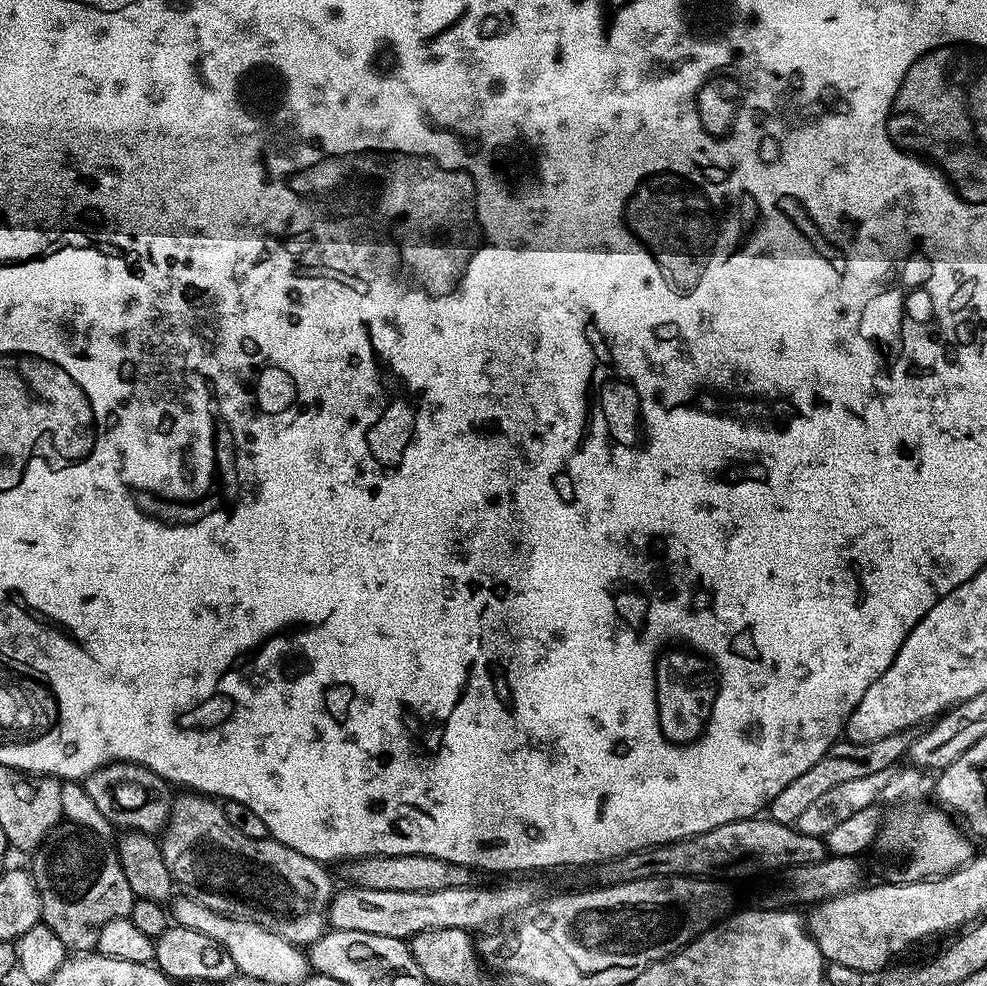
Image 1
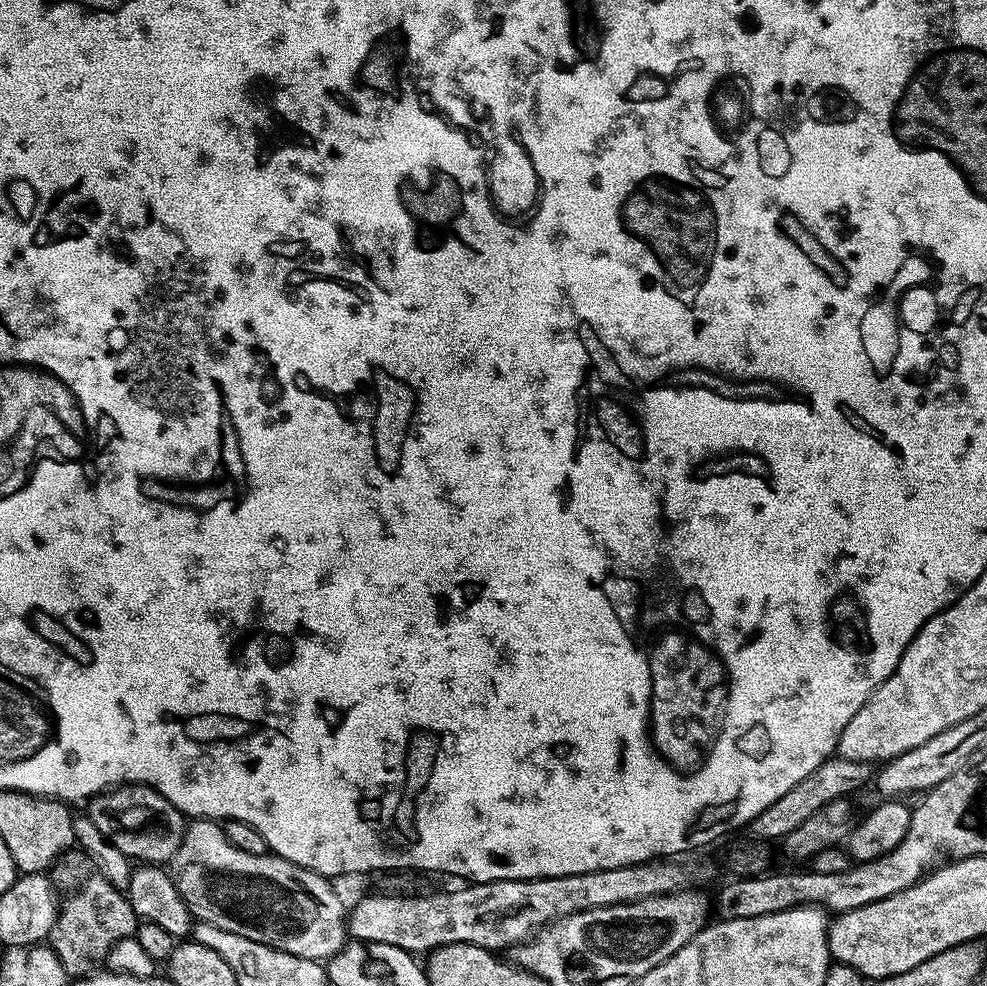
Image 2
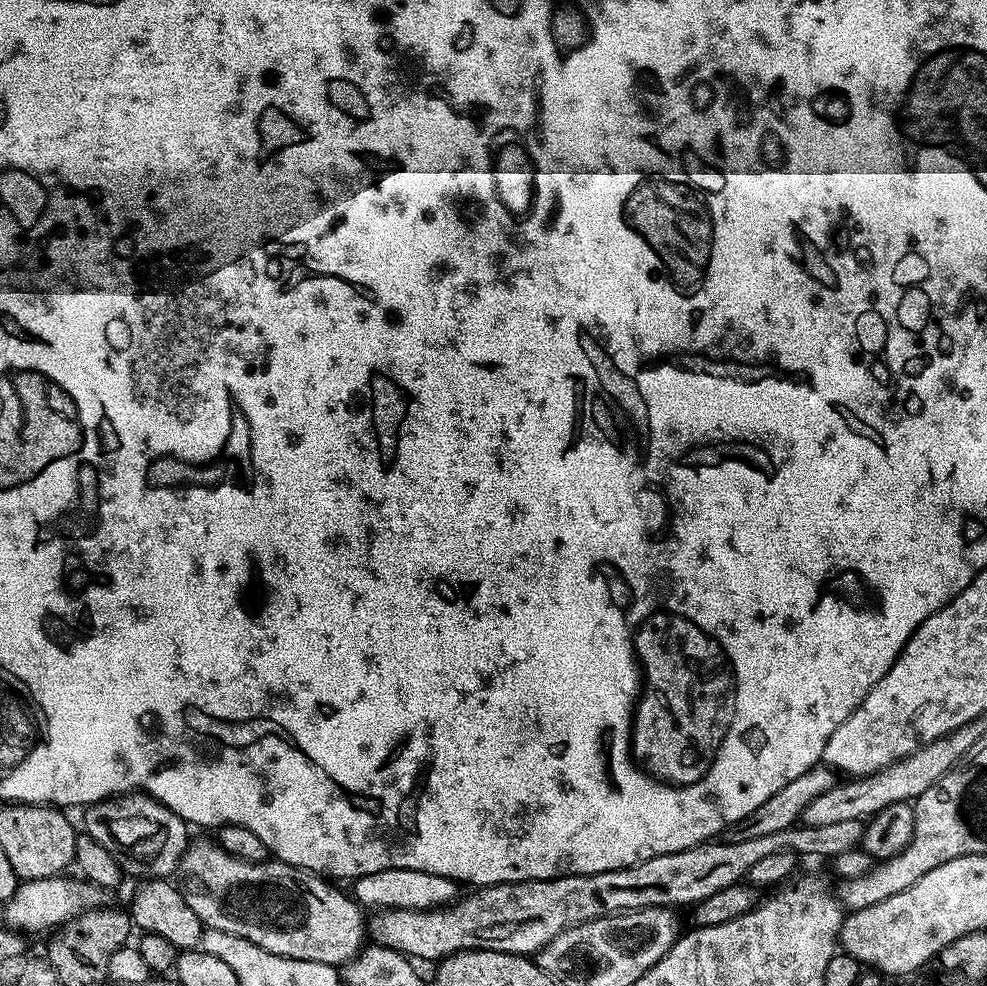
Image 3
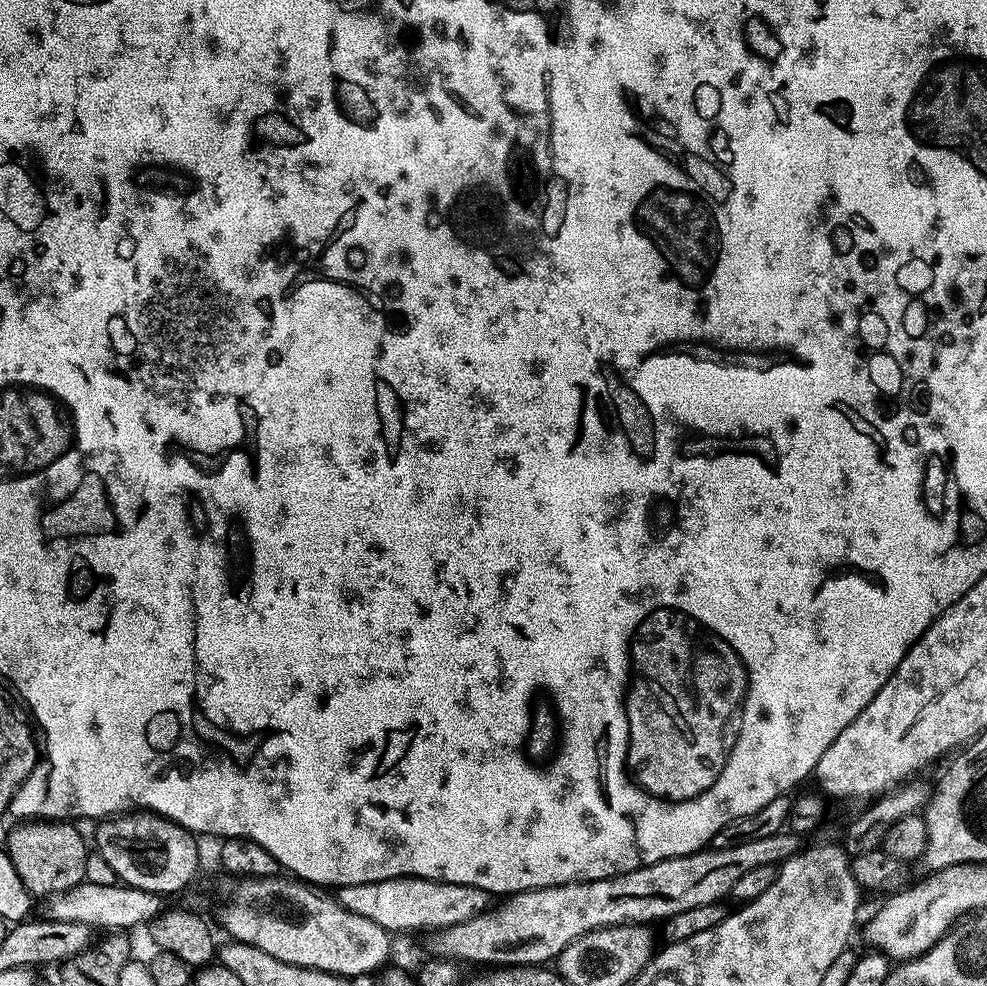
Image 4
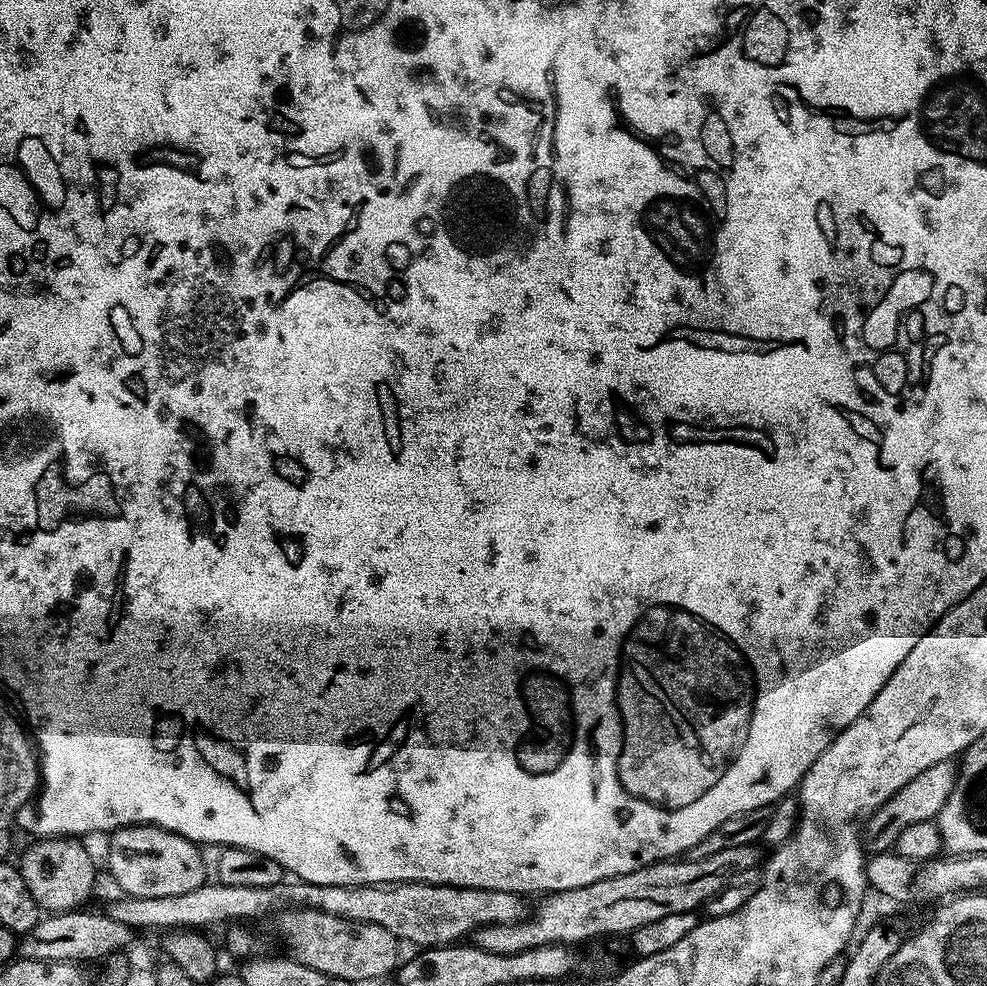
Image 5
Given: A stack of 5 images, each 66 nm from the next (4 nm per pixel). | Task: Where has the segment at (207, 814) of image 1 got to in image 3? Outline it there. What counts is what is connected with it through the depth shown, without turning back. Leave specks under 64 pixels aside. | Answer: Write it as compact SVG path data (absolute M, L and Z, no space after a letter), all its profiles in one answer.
M192 842L189 843L185 858L181 861L178 876L184 879L184 901L201 920L207 922L214 930L246 938L262 946L262 950L270 950L270 954L306 962L326 962L344 966L359 956L365 947L366 916L360 905L347 891L339 892L335 883L302 868L295 868L293 864L286 864L275 858L269 858L263 864L251 864L238 859L237 856L231 856L219 843Z

